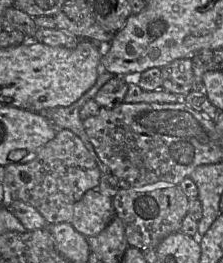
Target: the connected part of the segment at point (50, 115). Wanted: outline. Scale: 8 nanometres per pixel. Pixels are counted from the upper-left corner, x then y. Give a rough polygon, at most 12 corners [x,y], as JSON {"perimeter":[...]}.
{"perimeter":[[81,96],[67,107],[37,113],[49,119],[57,130],[77,135],[96,162],[101,174],[111,174],[100,160],[80,118]]}

